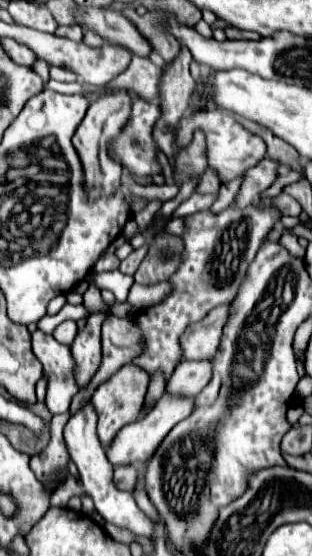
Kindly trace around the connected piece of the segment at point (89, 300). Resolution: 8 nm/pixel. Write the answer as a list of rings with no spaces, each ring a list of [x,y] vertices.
[[[90,271],[90,273],[86,275],[88,291],[84,293],[84,305],[86,305],[86,309],[90,309],[90,311],[100,311],[100,309],[104,307],[104,301],[102,301],[102,297],[100,297],[100,289],[92,283],[92,281],[94,281],[94,275],[96,275],[96,271]]]

